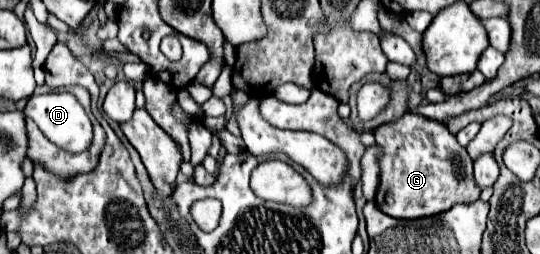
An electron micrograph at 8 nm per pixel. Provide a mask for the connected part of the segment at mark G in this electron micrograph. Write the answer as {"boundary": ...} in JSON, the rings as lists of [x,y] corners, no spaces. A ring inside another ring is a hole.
{"boundary":[[[405,112],[401,120],[379,126],[375,138],[383,150],[379,164],[381,182],[375,196],[381,212],[413,220],[435,216],[447,212],[453,204],[471,204],[479,198],[481,190],[473,180],[473,160],[445,124],[417,116],[417,112]]]}

